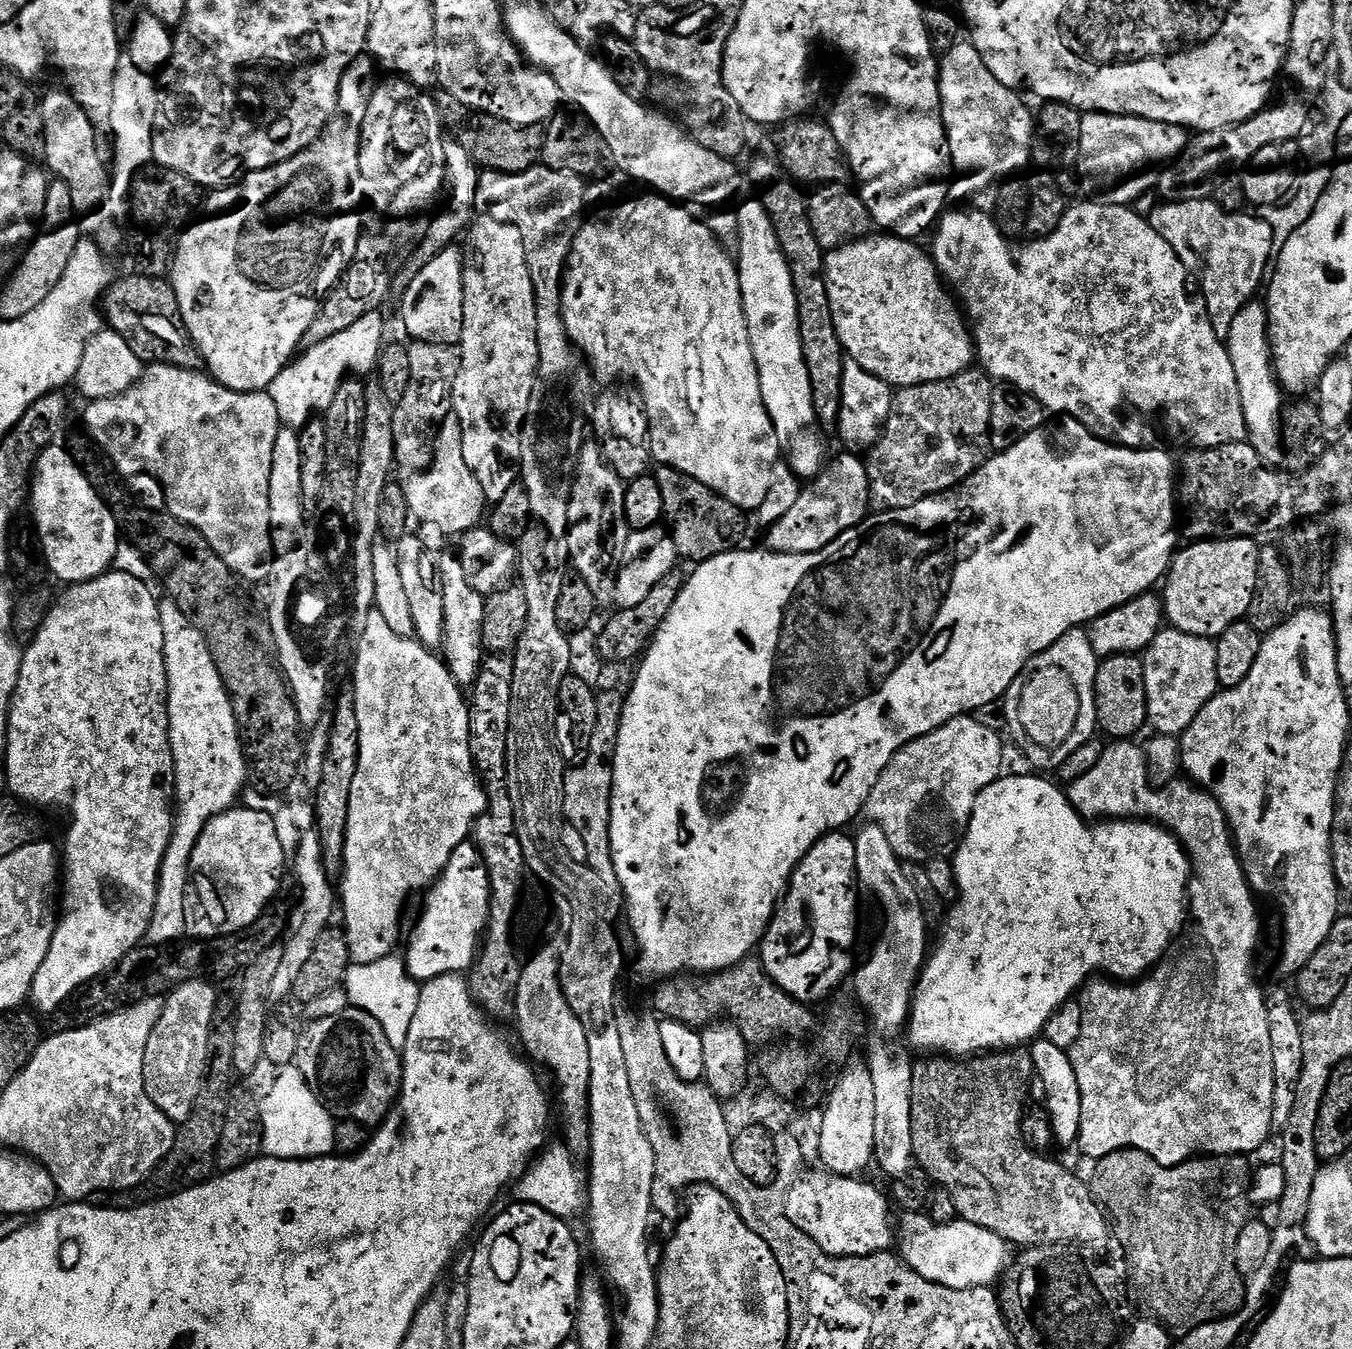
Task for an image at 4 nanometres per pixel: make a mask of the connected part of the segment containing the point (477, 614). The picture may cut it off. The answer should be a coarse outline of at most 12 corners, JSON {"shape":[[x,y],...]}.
{"shape":[[459,555],[438,560],[446,602],[442,654],[468,690],[486,655],[485,597]]}

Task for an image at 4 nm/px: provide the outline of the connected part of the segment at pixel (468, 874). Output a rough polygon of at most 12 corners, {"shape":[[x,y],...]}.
{"shape":[[475,843],[450,854],[408,940],[417,982],[464,974],[488,931]]}

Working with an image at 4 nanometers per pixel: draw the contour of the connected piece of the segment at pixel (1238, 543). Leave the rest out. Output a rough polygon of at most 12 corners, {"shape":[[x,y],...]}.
{"shape":[[1255,539],[1198,540],[1172,557],[1162,612],[1219,638],[1247,617]]}

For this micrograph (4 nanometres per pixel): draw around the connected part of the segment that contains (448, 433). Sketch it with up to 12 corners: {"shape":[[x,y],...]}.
{"shape":[[448,416],[430,467],[405,479],[408,511],[460,538],[485,519],[484,491]]}

